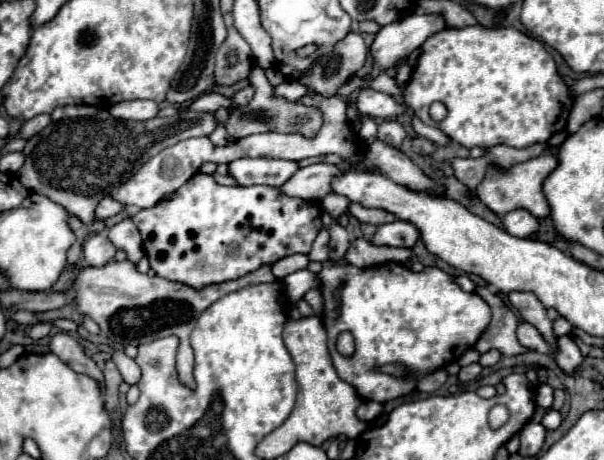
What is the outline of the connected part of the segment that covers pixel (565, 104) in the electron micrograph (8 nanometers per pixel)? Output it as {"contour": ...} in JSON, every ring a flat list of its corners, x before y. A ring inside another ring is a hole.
{"contour":[[480,24,466,28,444,28,422,44,422,52,414,72,404,88,406,106,430,126,440,128,452,142,464,148,490,148,506,144,512,148,528,148,532,144,546,144,554,132,566,130,566,120,572,110,572,94,556,70,552,54,536,38,526,36,514,28,484,28],[432,102,442,102,448,116,440,122,432,120,428,108]]}

